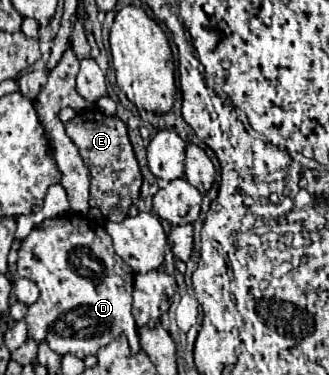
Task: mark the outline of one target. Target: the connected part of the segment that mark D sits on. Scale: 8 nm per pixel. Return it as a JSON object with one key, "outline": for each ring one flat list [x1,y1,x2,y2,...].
{"outline":[[73,212,43,220,21,242,17,272,33,280,41,290,39,300,29,306,25,316,29,326,27,336,37,344,47,342,61,356,73,354,85,358,125,334,131,352,139,350,135,320,131,316,135,274,117,256,113,240,99,220]]}

